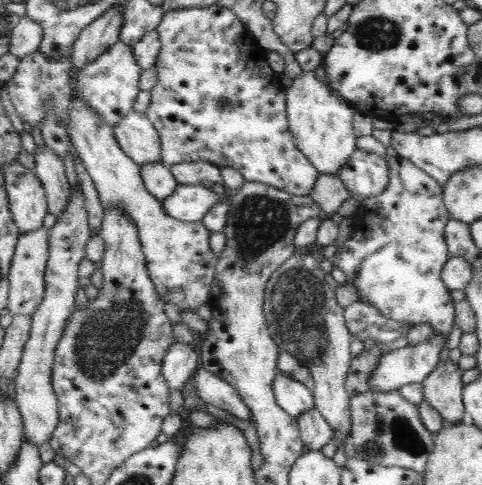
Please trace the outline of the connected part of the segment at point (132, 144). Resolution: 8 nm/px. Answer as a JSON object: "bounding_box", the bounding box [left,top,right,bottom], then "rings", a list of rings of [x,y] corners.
{"bounding_box":[115,111,163,163],"rings":[[[132,111],[115,128],[122,148],[138,163],[156,163],[163,160],[163,141],[159,130],[144,112]]]}

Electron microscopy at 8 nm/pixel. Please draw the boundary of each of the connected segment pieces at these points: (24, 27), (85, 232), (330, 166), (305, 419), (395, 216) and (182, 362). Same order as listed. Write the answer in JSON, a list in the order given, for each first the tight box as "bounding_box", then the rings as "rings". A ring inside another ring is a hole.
[{"bounding_box":[10,14,44,59],"rings":[[[26,14],[15,28],[10,52],[23,59],[40,50],[43,42],[44,27]]]},{"bounding_box":[15,182,92,444],"rings":[[[82,182],[73,188],[71,203],[64,216],[60,216],[56,225],[50,230],[51,254],[47,270],[47,296],[33,315],[34,326],[31,340],[25,349],[20,377],[15,383],[15,402],[23,413],[27,426],[26,439],[32,444],[48,444],[60,426],[61,413],[59,396],[55,388],[54,369],[57,351],[71,319],[76,312],[78,292],[80,292],[81,262],[87,257],[88,243],[92,238],[92,224],[86,207],[88,200],[84,194]]]},{"bounding_box":[285,71,357,177],"rings":[[[302,71],[285,90],[289,132],[300,152],[307,156],[319,174],[338,177],[340,169],[357,148],[352,128],[355,110],[344,99],[332,94],[332,89],[317,78],[315,72]]]},{"bounding_box":[296,412,333,451],"rings":[[[304,412],[296,421],[302,442],[309,446],[309,450],[321,451],[333,439],[332,427],[317,412]]]},{"bounding_box":[329,155,455,341],"rings":[[[398,155],[387,156],[386,162],[389,166],[389,181],[384,192],[364,198],[359,203],[356,215],[359,220],[346,227],[342,250],[329,259],[333,266],[343,270],[345,282],[358,290],[359,300],[371,304],[384,318],[406,322],[410,327],[430,324],[436,334],[448,341],[454,328],[455,302],[450,296],[451,290],[441,279],[442,268],[450,257],[444,240],[445,224],[450,214],[444,206],[443,187],[432,176]]]},{"bounding_box":[164,342,198,392],"rings":[[[177,342],[171,349],[164,364],[164,377],[174,390],[184,392],[198,369],[198,355],[191,345]]]}]

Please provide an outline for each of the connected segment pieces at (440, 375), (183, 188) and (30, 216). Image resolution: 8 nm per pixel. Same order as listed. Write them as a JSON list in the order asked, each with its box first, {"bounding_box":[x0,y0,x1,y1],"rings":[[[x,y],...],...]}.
[{"bounding_box":[421,359,465,424],"rings":[[[450,359],[441,361],[437,368],[421,383],[423,398],[446,424],[462,422],[465,414],[463,406],[463,370]]]},{"bounding_box":[164,183,229,221],"rings":[[[180,183],[176,192],[164,200],[164,205],[172,217],[182,221],[201,221],[214,204],[229,202],[229,191],[216,194],[212,189],[200,184],[185,185]]]},{"bounding_box":[3,160,50,234],"rings":[[[20,160],[16,164],[8,164],[3,169],[7,177],[7,189],[11,197],[11,209],[15,216],[16,224],[19,225],[22,234],[34,232],[44,228],[44,220],[50,214],[47,188],[36,170],[26,168]]]}]

